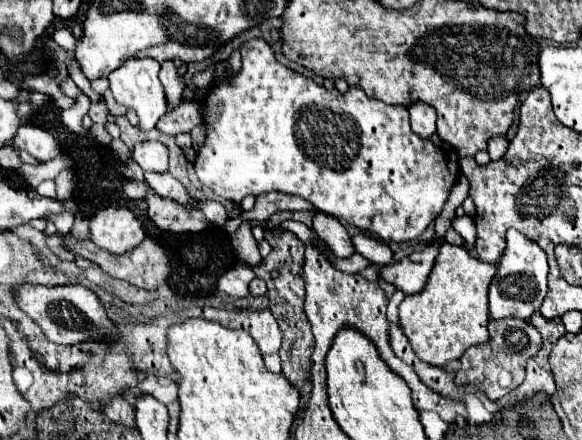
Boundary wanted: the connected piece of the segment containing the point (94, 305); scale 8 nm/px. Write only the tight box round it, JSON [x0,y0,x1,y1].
[17,285,119,345]

